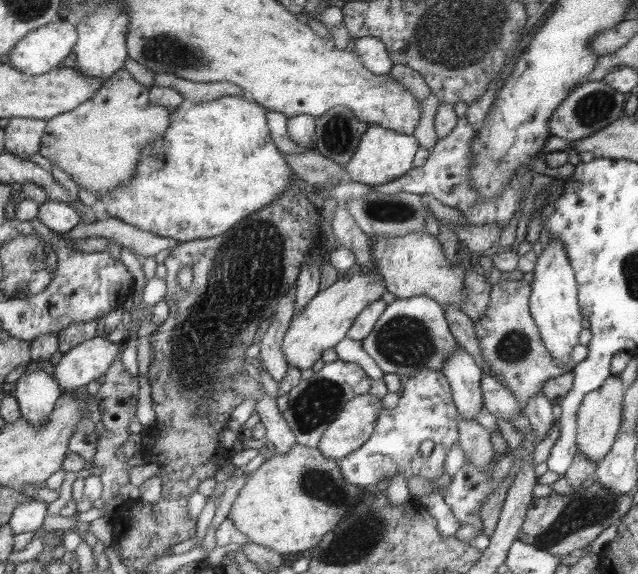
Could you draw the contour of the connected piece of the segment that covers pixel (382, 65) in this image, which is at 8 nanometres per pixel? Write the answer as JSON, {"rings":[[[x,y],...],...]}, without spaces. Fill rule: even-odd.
{"rings":[[[372,36],[354,38],[352,45],[368,71],[375,72],[376,75],[390,73],[394,62],[381,39]]]}

